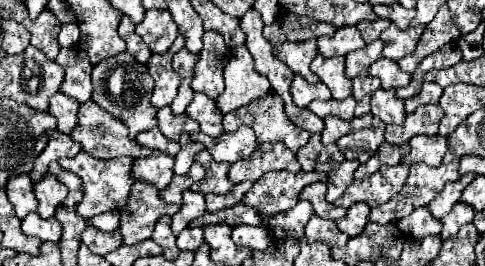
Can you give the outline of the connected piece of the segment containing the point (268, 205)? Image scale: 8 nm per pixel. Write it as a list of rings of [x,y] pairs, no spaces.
[[[284,170],[268,172],[254,182],[252,190],[244,194],[242,202],[246,206],[260,210],[260,220],[266,226],[274,214],[286,212],[296,206],[304,186],[320,180],[324,182],[322,172],[298,172],[298,174],[284,172]]]

